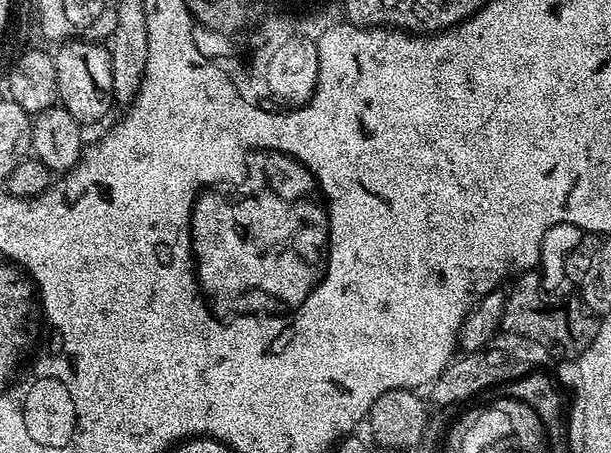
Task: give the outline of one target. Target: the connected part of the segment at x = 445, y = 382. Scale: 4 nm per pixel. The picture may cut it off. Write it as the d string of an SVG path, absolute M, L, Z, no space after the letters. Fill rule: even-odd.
M502 335L497 338L496 345L500 347L498 352L494 350L471 352L463 356L464 359L460 360L461 358L459 358L451 362L448 368L442 372L441 377L435 380L432 389L439 406L457 406L456 403L460 403L498 383L499 385L507 383L512 379L521 378L533 370L547 366L550 351L544 343L522 338L519 335Z

